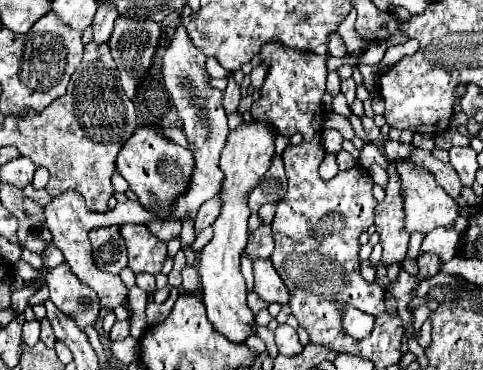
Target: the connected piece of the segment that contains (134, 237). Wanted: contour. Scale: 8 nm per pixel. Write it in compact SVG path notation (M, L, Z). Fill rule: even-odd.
M123 225L121 237L129 251L129 269L133 273L159 273L167 259L167 243L149 233L145 225Z

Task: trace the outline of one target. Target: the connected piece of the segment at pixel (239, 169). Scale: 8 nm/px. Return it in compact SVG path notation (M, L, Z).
M253 119L251 123L241 123L237 129L229 131L227 145L221 153L221 171L225 173L223 189L219 197L223 199L221 213L213 223L213 239L201 249L199 255L199 275L203 287L203 303L207 307L207 319L233 343L245 343L247 337L255 335L255 315L247 307L247 285L239 269L239 257L247 245L247 219L249 205L247 195L265 175L275 153L275 129L267 121Z

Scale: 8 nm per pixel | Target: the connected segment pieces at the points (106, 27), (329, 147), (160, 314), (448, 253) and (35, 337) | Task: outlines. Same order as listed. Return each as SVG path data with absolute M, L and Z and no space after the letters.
M101 3L97 9L97 15L93 19L93 41L95 43L107 43L109 35L113 31L113 21L117 19L117 9L113 3Z
M325 129L325 131L321 133L321 137L323 137L323 147L325 147L327 153L339 153L339 151L341 151L343 137L341 137L339 131L335 131L335 129Z
M174 288L171 290L168 299L161 305L155 302L148 303L145 311L148 325L151 326L164 321L170 314L178 296L179 289Z
M444 227L435 228L431 234L432 237L428 234L428 240L424 240L424 251L435 252L438 247L438 256L442 261L452 259L461 245L461 235L454 228L446 229Z
M27 321L23 325L23 339L27 345L35 345L39 341L39 321Z

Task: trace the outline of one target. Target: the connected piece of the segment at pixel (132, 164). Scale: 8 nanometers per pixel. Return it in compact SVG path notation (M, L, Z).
M139 127L121 149L117 157L117 171L125 177L129 189L139 197L139 203L155 211L159 219L167 221L171 219L171 209L167 207L167 203L171 203L175 195L187 191L187 183L191 183L193 161L195 159L189 149L171 143L153 127Z

